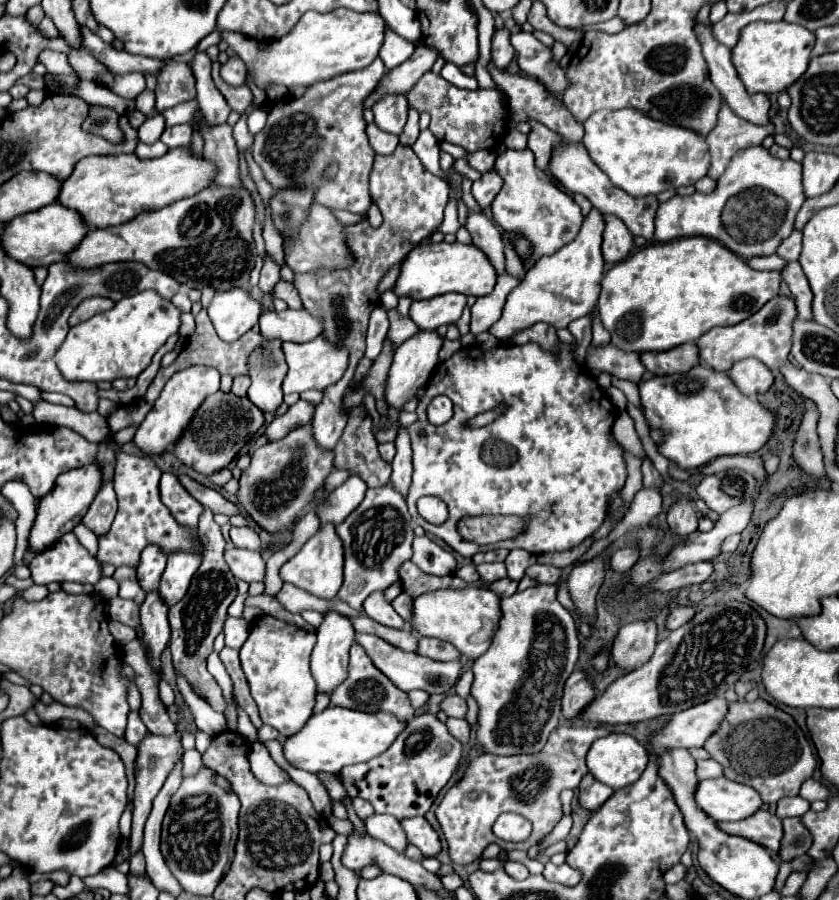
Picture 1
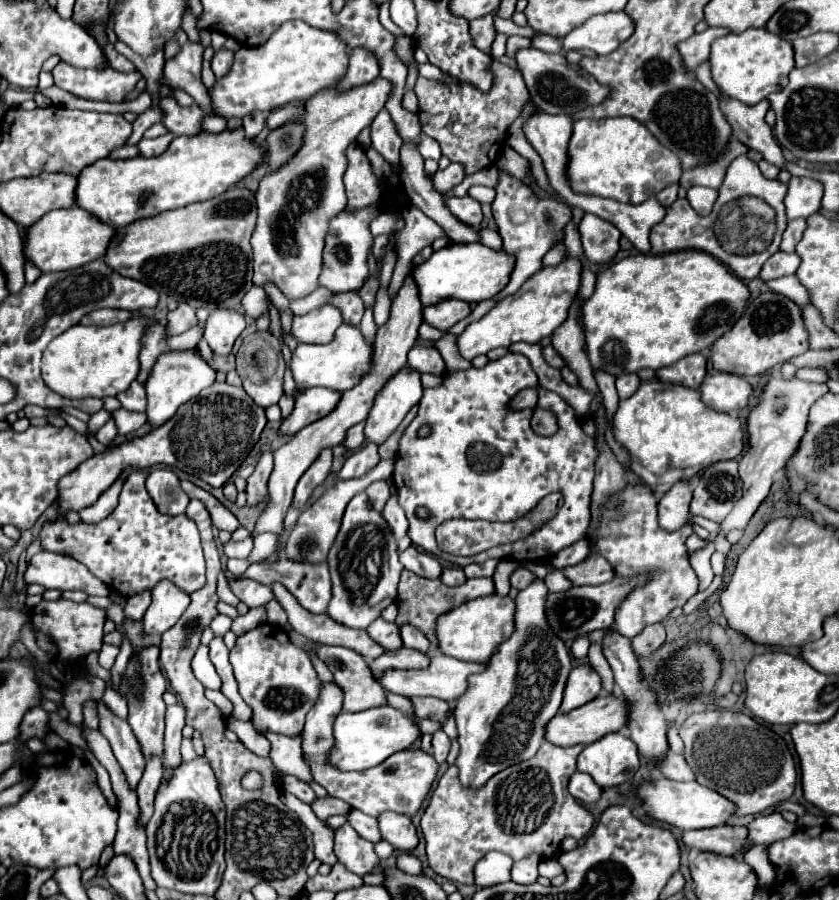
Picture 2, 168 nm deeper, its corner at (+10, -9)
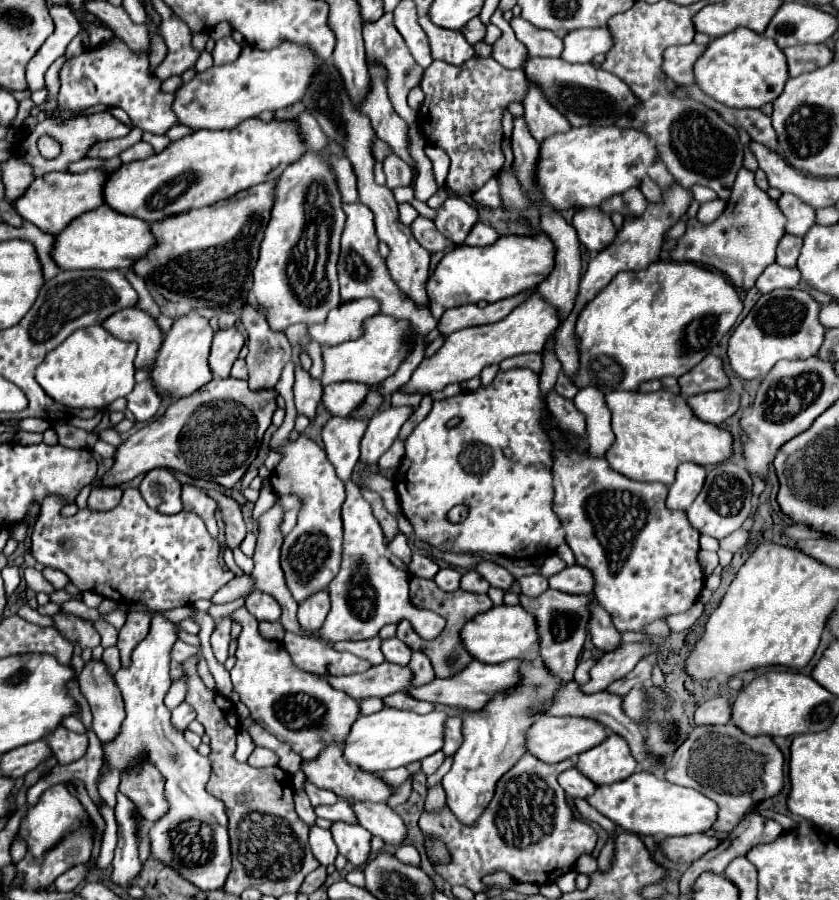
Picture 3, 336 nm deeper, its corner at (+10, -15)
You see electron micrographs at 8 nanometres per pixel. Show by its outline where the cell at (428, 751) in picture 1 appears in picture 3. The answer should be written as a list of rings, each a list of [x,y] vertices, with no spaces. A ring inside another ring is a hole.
[[[333,742],[329,744],[321,756],[317,756],[317,760],[311,760],[311,762],[303,762],[301,770],[305,772],[305,776],[309,780],[313,780],[313,784],[317,784],[319,788],[329,788],[331,792],[335,792],[337,796],[341,798],[355,798],[355,800],[373,800],[373,802],[385,802],[391,794],[393,794],[393,788],[389,788],[389,784],[385,786],[383,780],[377,780],[373,774],[367,774],[363,770],[355,770],[353,766],[345,764],[345,758],[343,758],[343,750],[341,750],[341,744]]]

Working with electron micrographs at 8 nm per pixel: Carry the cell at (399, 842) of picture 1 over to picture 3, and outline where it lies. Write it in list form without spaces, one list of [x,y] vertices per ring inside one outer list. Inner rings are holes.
[[[341,798],[335,804],[331,804],[331,806],[317,806],[315,814],[317,814],[317,818],[325,818],[325,820],[331,820],[331,822],[343,820],[343,822],[355,822],[357,824],[357,820],[353,816],[353,810]]]

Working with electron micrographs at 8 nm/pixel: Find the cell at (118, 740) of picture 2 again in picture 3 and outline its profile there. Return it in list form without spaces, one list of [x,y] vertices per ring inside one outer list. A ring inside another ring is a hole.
[[[91,658],[79,674],[79,686],[93,712],[93,732],[101,742],[113,740],[125,718],[123,698],[103,660]]]

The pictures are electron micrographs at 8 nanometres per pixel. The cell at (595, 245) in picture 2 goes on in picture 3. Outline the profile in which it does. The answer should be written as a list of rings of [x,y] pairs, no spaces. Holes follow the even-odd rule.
[[[597,206],[577,210],[571,226],[577,230],[579,242],[585,244],[587,250],[593,250],[593,252],[607,248],[617,236],[617,230],[611,218]]]

